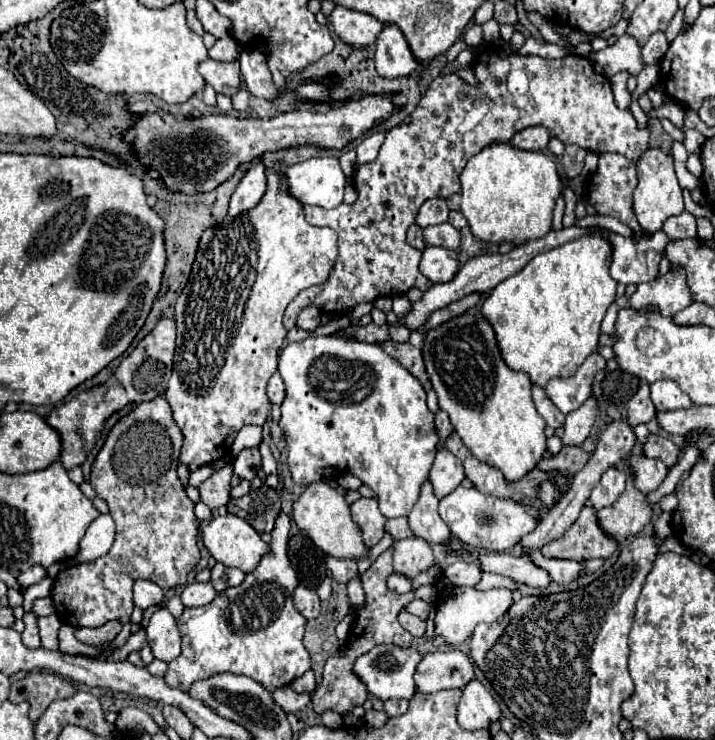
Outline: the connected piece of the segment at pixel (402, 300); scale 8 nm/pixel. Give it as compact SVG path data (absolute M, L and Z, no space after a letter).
M397 295L392 299L392 311L401 317L411 309L411 301L407 299L407 295Z

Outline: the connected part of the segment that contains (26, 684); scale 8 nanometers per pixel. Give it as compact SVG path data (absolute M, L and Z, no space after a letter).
M29 673L25 679L15 681L11 685L9 701L11 703L29 701L31 703L29 717L35 723L51 701L71 697L73 693L75 693L73 683L55 673Z

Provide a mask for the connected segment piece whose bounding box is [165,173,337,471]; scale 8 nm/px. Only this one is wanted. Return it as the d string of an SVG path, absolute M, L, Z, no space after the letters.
M281 173L267 175L267 191L253 209L229 219L227 223L215 225L201 235L189 283L175 305L177 351L165 391L173 409L173 419L185 437L179 459L189 467L189 471L229 457L231 443L241 427L263 427L271 409L265 387L269 377L277 371L277 357L287 335L287 329L281 323L283 311L299 291L311 285L321 285L329 279L335 257L335 231L305 221L303 205L289 195L281 181Z

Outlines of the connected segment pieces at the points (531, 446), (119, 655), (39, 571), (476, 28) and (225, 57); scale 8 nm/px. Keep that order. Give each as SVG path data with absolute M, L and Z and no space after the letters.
M467 313L459 315L455 319L449 319L447 323L439 325L437 329L431 329L425 333L423 359L425 359L425 367L427 367L431 385L439 397L439 407L449 413L451 425L457 431L457 435L463 439L465 447L481 463L501 469L501 473L507 481L523 479L523 475L527 475L541 461L543 453L547 451L545 421L537 413L537 409L531 401L533 385L531 385L529 375L515 373L503 363L491 325L483 317L473 317Z
M141 627L137 633L133 633L131 637L129 637L129 641L119 649L119 651L115 651L113 655L109 655L109 657L99 657L99 659L107 659L107 661L123 661L123 659L127 659L127 655L131 653L131 651L139 651L141 647L145 647L147 645L147 635L145 635L145 629Z
M35 565L35 567L31 567L29 571L25 571L25 573L20 574L17 580L22 587L27 588L31 586L32 583L38 583L44 578L45 569L43 569L43 567L39 567L39 565Z
M474 24L463 34L463 40L467 45L477 46L483 41L482 26Z
M223 37L209 49L209 55L215 61L233 61L237 59L237 45L231 37Z

